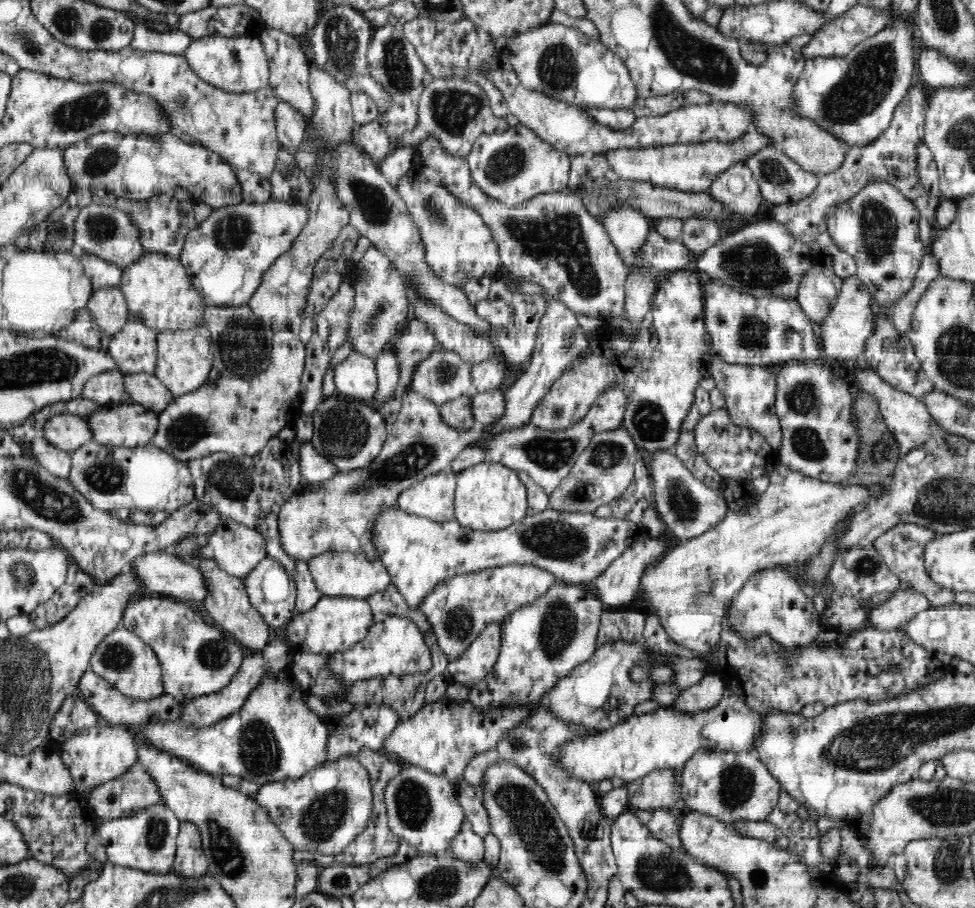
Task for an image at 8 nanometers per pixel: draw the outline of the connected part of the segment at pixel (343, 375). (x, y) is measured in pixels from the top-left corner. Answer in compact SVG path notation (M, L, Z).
M354 351L334 368L334 384L340 394L372 400L378 388L375 359Z

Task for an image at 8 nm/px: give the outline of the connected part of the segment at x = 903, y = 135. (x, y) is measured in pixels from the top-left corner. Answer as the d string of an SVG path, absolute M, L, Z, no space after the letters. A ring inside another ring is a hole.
M910 87L907 96L904 96L899 106L896 106L890 126L874 142L866 144L862 148L850 147L843 160L842 168L821 178L818 187L807 198L802 199L799 203L774 205L772 208L772 218L781 222L796 240L811 248L817 254L818 261L830 264L840 279L857 274L856 261L852 255L845 254L836 246L828 233L826 221L840 202L853 197L860 188L863 188L864 184L868 183L868 180L888 180L888 183L892 183L894 187L900 189L900 192L916 205L921 216L927 218L931 224L934 223L936 208L943 198L930 196L924 191L918 180L918 171L916 171L916 147L923 138L927 98L928 96L920 88Z

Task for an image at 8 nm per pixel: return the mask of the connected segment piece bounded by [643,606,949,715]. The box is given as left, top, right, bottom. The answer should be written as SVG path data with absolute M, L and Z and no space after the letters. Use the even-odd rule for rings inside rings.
M727 606L724 608L724 619L722 620L723 634L720 636L720 643L724 651L712 652L708 655L698 655L692 650L681 647L673 642L667 633L661 628L657 616L647 616L647 624L644 626L645 644L652 652L686 657L693 659L698 657L710 665L710 674L718 675L724 681L726 687L732 689L736 695L740 695L746 704L754 711L764 715L764 712L782 711L787 713L801 714L806 704L822 702L825 707L836 707L836 704L848 703L850 700L867 700L867 702L880 703L880 700L891 700L894 696L916 692L926 684L936 683L941 680L949 667L942 663L933 653L925 650L923 646L912 641L910 635L904 631L880 631L872 628L864 628L854 636L850 636L844 644L839 644L839 650L828 648L806 648L800 652L781 652L780 644L775 640L760 636L760 638L745 640L731 630L727 624ZM890 667L896 667L897 672L891 674Z

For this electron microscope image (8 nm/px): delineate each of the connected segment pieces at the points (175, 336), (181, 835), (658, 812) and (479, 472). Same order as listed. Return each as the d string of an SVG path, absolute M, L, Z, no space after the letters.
M208 327L166 329L157 333L157 364L155 376L169 389L174 399L200 389L213 369L211 336Z
M180 822L176 838L177 850L173 863L174 875L188 880L200 880L208 874L209 863L203 852L197 827L192 822Z
M654 808L634 810L638 820L648 828L651 835L662 840L673 850L683 850L679 839L679 823L674 810L670 808Z
M484 461L456 474L455 520L470 530L499 531L527 516L527 488L518 478L517 471L500 463Z

